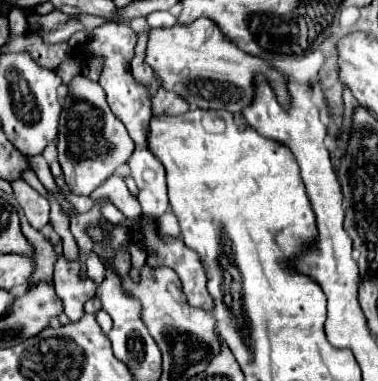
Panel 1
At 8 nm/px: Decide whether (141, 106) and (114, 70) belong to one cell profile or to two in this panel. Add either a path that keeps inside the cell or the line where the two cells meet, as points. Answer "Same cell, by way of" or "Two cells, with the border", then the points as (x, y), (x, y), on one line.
Same cell, by way of (128, 101)

